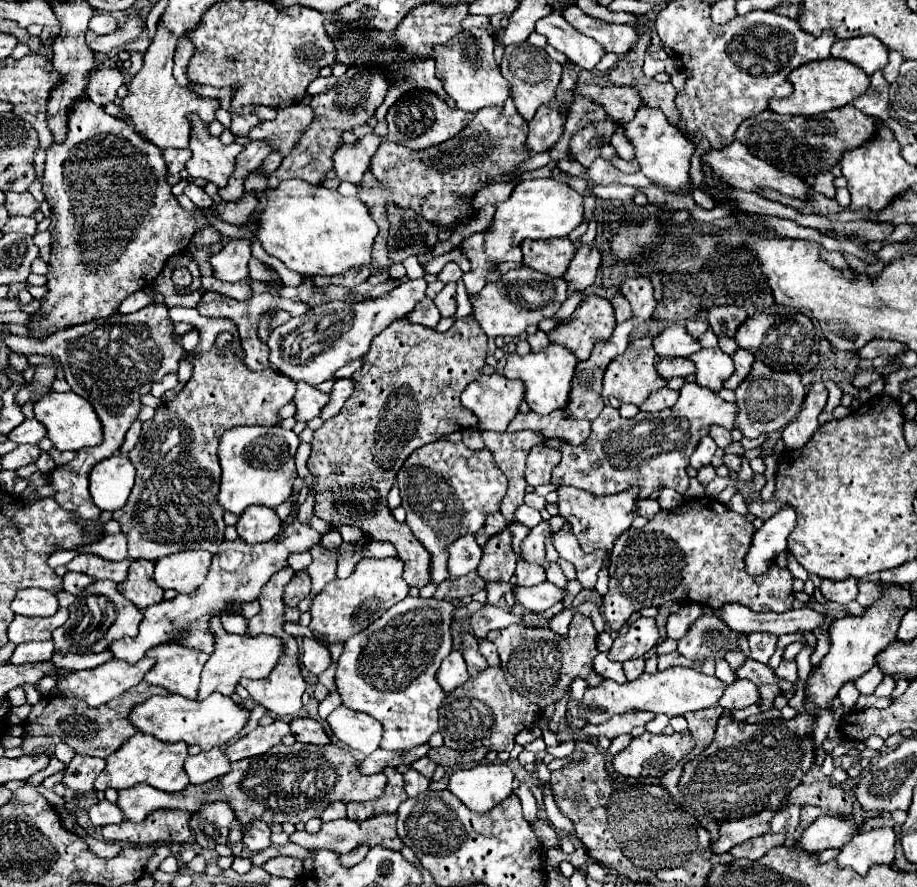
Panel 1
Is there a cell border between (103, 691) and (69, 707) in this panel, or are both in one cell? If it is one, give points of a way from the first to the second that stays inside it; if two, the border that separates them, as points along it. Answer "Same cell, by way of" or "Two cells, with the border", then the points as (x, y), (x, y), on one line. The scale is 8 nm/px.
Two cells, with the border (63, 696), (81, 699), (89, 706), (96, 708), (101, 706), (101, 704), (110, 702), (112, 699), (123, 694), (123, 692), (134, 688), (142, 681)

